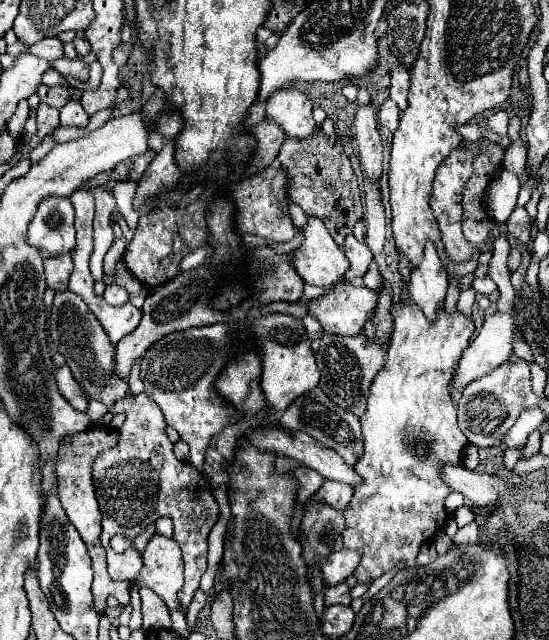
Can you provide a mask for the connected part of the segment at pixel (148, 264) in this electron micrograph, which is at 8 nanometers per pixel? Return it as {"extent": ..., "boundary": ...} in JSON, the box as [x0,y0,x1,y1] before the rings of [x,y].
{"extent":[121,207,187,287],"boundary":[[[157,207],[157,209],[149,211],[149,213],[143,213],[141,221],[139,221],[139,225],[135,229],[135,237],[127,245],[127,249],[125,249],[123,257],[121,257],[121,263],[131,271],[131,275],[137,281],[141,281],[143,285],[147,285],[147,287],[159,287],[161,283],[169,281],[171,277],[175,277],[179,273],[179,263],[181,263],[181,259],[183,259],[183,255],[187,251],[175,255],[167,269],[159,267],[159,261],[165,255],[171,253],[171,233],[175,231],[175,223],[179,221],[179,215],[181,215],[181,209],[175,209],[175,207]]]}

